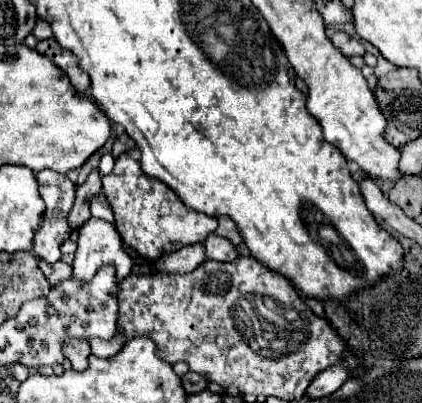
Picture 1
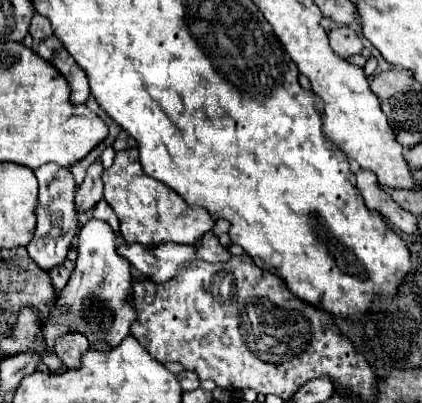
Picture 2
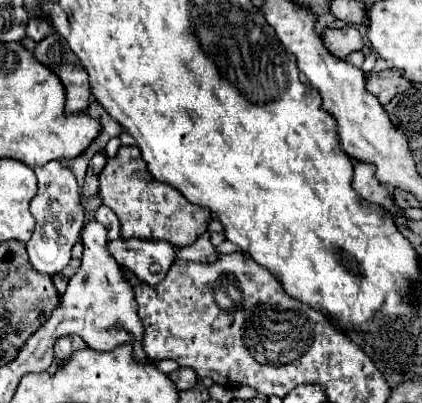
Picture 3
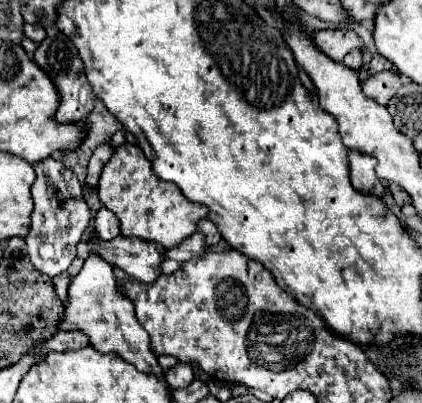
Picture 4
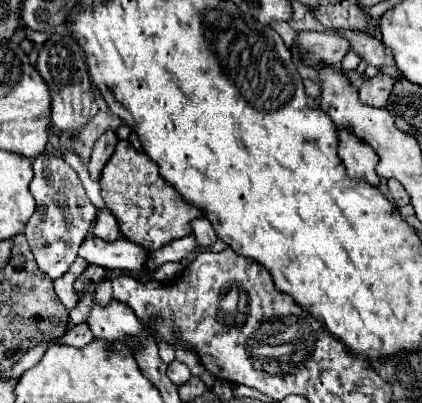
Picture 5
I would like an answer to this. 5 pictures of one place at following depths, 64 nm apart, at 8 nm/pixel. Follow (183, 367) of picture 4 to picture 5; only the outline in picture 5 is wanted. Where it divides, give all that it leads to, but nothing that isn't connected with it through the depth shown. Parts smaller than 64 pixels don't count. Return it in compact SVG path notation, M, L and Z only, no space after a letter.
M174 360L174 362L168 366L168 378L170 378L176 386L188 382L190 376L192 376L192 374L190 374L190 368L188 368L186 364L178 362L178 360Z

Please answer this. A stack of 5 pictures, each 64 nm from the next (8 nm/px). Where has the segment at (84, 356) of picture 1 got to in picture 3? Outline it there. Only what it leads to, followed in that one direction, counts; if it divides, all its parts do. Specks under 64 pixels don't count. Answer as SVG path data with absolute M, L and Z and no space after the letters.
M62 336L54 344L56 360L58 362L66 362L76 350L82 350L82 348L88 348L88 346L84 344L84 340L80 336Z

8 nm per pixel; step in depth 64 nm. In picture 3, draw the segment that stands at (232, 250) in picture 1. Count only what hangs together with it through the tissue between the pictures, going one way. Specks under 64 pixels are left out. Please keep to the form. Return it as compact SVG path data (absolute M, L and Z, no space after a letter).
M204 232L192 246L180 248L178 252L180 260L194 260L194 262L216 262L218 260L218 252L216 246L210 242L208 232Z

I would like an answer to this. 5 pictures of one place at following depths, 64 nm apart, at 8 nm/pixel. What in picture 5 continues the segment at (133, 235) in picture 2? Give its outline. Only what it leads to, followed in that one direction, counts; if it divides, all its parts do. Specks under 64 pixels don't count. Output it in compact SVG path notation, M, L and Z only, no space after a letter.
M128 140L118 142L116 152L104 166L100 188L106 208L116 216L120 224L122 236L150 250L162 248L172 240L192 234L190 222L202 216L200 208L184 202L184 198L172 190L172 184L168 184L158 174L158 166L142 150L136 150Z

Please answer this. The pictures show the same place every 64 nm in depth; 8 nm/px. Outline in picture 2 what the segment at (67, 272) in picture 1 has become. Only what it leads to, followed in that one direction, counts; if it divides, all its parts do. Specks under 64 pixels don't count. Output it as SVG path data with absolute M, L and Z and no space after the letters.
M64 260L64 264L60 264L60 268L56 268L56 270L52 268L52 272L48 272L50 278L52 278L52 284L54 284L54 290L56 290L56 292L64 290L64 286L66 286L68 280L70 280L72 270L74 270L74 262Z

